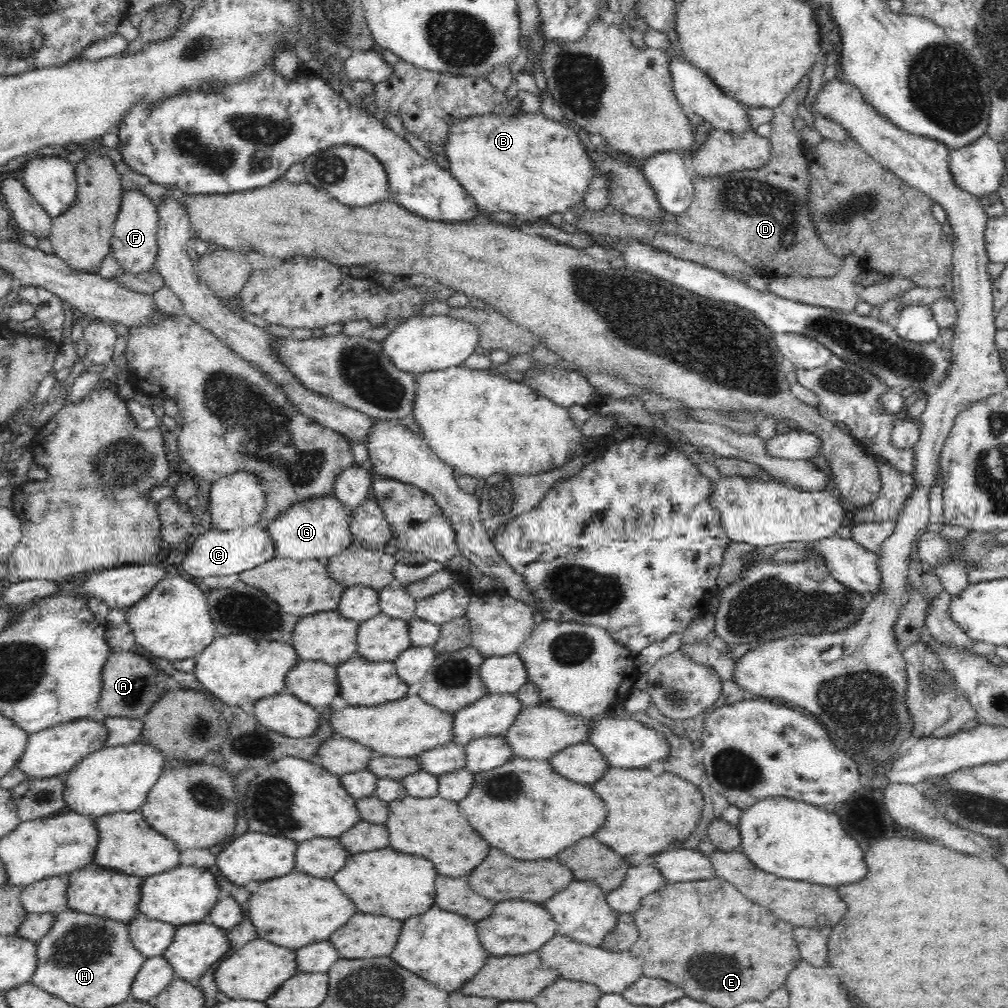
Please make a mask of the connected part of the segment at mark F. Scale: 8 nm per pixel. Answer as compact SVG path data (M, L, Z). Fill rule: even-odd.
M126 191L123 194L122 206L115 222L111 240L111 256L120 265L120 273L132 275L147 273L155 269L158 260L159 212L146 194L137 191Z

